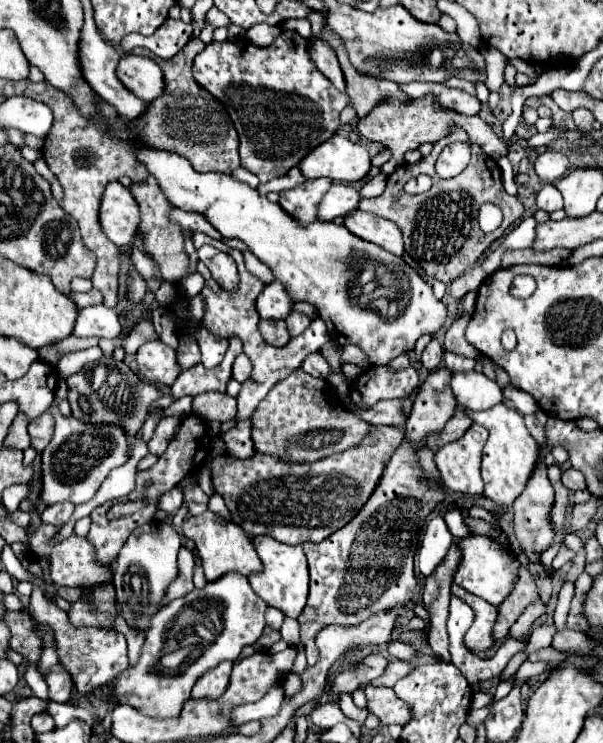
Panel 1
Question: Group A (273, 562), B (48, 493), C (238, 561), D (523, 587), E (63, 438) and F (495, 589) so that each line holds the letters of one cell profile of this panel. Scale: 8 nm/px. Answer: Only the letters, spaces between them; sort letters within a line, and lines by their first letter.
A
B E
C
D
F

